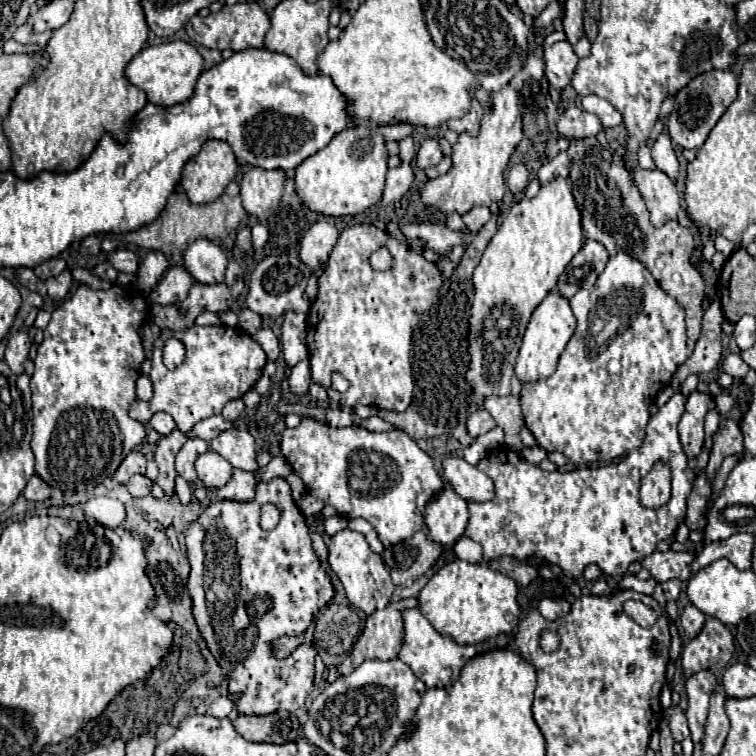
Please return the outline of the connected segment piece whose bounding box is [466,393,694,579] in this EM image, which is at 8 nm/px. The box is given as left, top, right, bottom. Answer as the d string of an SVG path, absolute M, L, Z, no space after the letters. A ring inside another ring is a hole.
M674 393L672 399L654 413L646 425L644 443L626 455L620 463L596 467L596 469L576 469L576 471L540 471L536 465L526 463L516 451L508 447L498 447L490 451L477 467L484 472L496 487L496 497L488 503L468 503L470 519L466 527L466 537L478 541L484 547L484 561L510 555L516 559L526 559L536 555L538 559L546 559L548 563L558 565L566 577L580 577L584 567L594 563L600 567L604 575L624 575L634 561L642 561L658 549L660 541L672 537L678 525L686 517L686 497L692 489L694 471L688 467L688 457L682 451L678 439L678 421L684 413L686 397L682 393ZM654 461L666 461L672 469L672 497L660 509L646 509L638 503L638 487L640 479L652 469Z

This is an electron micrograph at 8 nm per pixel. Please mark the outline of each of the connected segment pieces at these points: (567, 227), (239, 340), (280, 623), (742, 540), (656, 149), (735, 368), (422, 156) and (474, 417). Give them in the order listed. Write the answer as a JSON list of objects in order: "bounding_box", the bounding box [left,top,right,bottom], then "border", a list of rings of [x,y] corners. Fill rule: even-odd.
[{"bounding_box":[466,177,584,397],"border":[[[556,177],[550,183],[542,185],[538,195],[532,199],[522,199],[512,205],[508,215],[502,219],[496,235],[490,239],[478,267],[474,269],[474,303],[470,317],[470,371],[466,379],[472,383],[472,391],[478,397],[486,395],[510,395],[510,377],[514,373],[514,363],[518,347],[532,311],[542,303],[542,299],[556,287],[560,273],[566,269],[570,259],[584,245],[584,231],[580,225],[580,209],[572,197],[572,187],[568,179]]]},{"bounding_box":[128,325,266,433],"border":[[[192,325],[192,329],[186,331],[164,329],[152,347],[150,381],[154,385],[154,397],[148,403],[134,401],[128,413],[132,419],[146,423],[154,413],[166,411],[174,417],[176,427],[186,433],[198,421],[218,415],[226,401],[238,399],[248,389],[252,389],[256,379],[262,375],[264,363],[266,363],[266,353],[242,329],[226,325],[208,325],[208,327]],[[168,337],[176,337],[186,345],[184,363],[174,371],[166,369],[166,365],[162,363],[162,345]]]},{"bounding_box":[186,477,334,715],"border":[[[282,477],[270,481],[258,481],[256,497],[250,501],[230,501],[216,499],[202,509],[196,521],[186,527],[186,547],[190,559],[190,579],[188,591],[192,595],[192,611],[208,649],[228,675],[228,691],[236,699],[236,707],[244,715],[268,715],[276,711],[296,711],[304,705],[312,691],[314,679],[314,645],[300,645],[288,659],[272,659],[270,643],[282,635],[302,635],[312,619],[326,607],[334,597],[332,581],[322,567],[318,555],[314,553],[308,525],[300,507],[296,505],[290,485]],[[272,503],[280,511],[280,521],[272,531],[260,527],[262,505]]]},{"bounding_box":[692,533,754,577],"border":[[[734,533],[732,537],[718,541],[718,543],[708,543],[698,555],[696,561],[692,561],[692,573],[694,577],[704,565],[710,565],[712,561],[718,559],[730,559],[738,569],[750,569],[752,565],[752,549],[754,549],[754,535],[750,533]]]},{"bounding_box":[652,133,680,181],"border":[[[668,133],[658,135],[656,143],[652,145],[652,159],[662,173],[666,173],[670,179],[678,181],[680,167],[678,167],[678,159],[676,159],[676,153],[672,149],[672,141],[670,141]]]},{"bounding_box":[722,353,750,379],"border":[[[733,353],[733,357],[724,359],[724,363],[722,363],[722,371],[726,371],[728,375],[732,375],[734,379],[744,377],[744,375],[748,373],[748,369],[750,369],[750,367],[744,363],[739,354],[735,353]]]},{"bounding_box":[416,139,444,169],"border":[[[426,139],[426,141],[420,145],[420,149],[418,149],[416,165],[418,165],[420,169],[428,169],[428,167],[436,165],[442,157],[444,157],[444,155],[442,155],[442,149],[440,149],[438,141],[436,141],[436,139]]]},{"bounding_box":[466,409,496,437],"border":[[[480,409],[480,411],[476,411],[476,413],[472,413],[468,417],[466,427],[468,427],[468,433],[472,437],[478,437],[478,435],[484,435],[490,429],[494,429],[496,427],[496,421],[494,421],[494,417],[486,409]]]}]

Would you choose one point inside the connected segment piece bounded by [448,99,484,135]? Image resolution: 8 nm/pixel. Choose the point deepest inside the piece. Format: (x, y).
(469, 122)

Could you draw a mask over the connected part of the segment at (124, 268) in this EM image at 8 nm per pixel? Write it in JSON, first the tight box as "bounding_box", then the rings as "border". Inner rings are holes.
{"bounding_box":[106,249,138,273],"border":[[[120,249],[120,251],[114,251],[106,257],[106,261],[120,273],[136,273],[138,269],[138,257],[134,251],[128,251],[128,249]]]}

